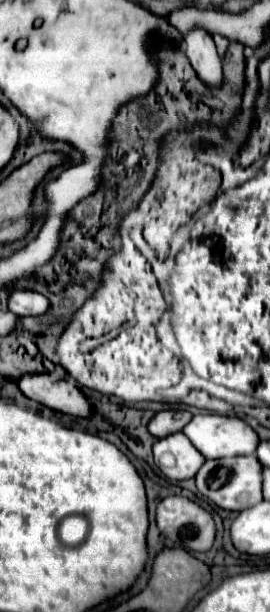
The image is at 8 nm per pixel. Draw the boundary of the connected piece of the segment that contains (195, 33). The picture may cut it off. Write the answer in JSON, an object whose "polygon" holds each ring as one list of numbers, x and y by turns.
{"polygon":[[192,27,184,35,182,43,184,43,184,53,190,59,198,77,208,81,208,85,220,85,222,65,212,35,202,27]]}

